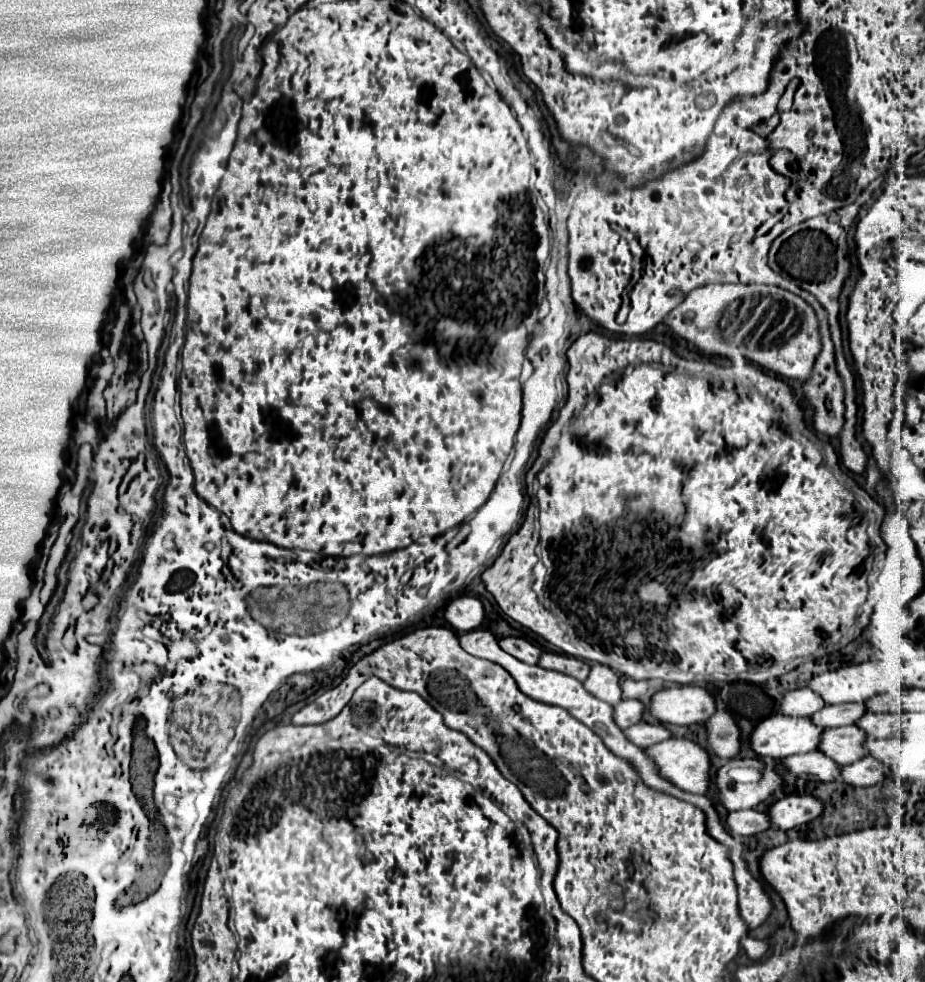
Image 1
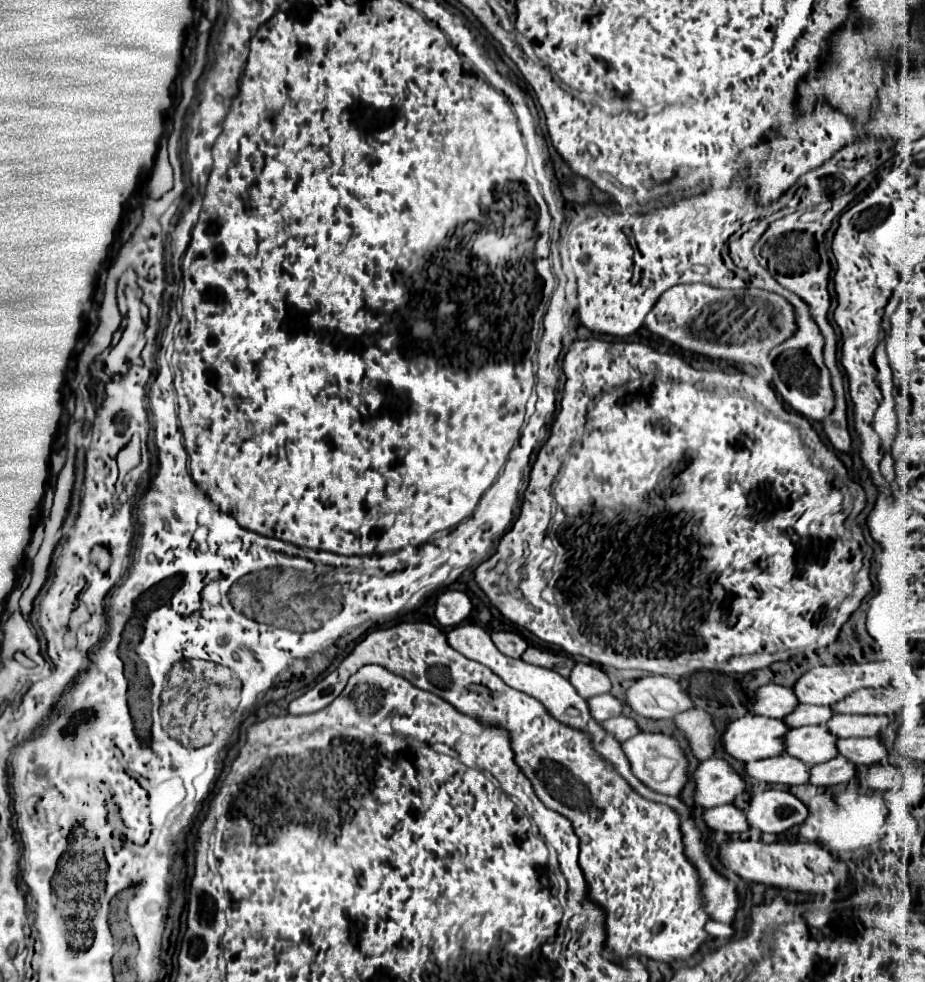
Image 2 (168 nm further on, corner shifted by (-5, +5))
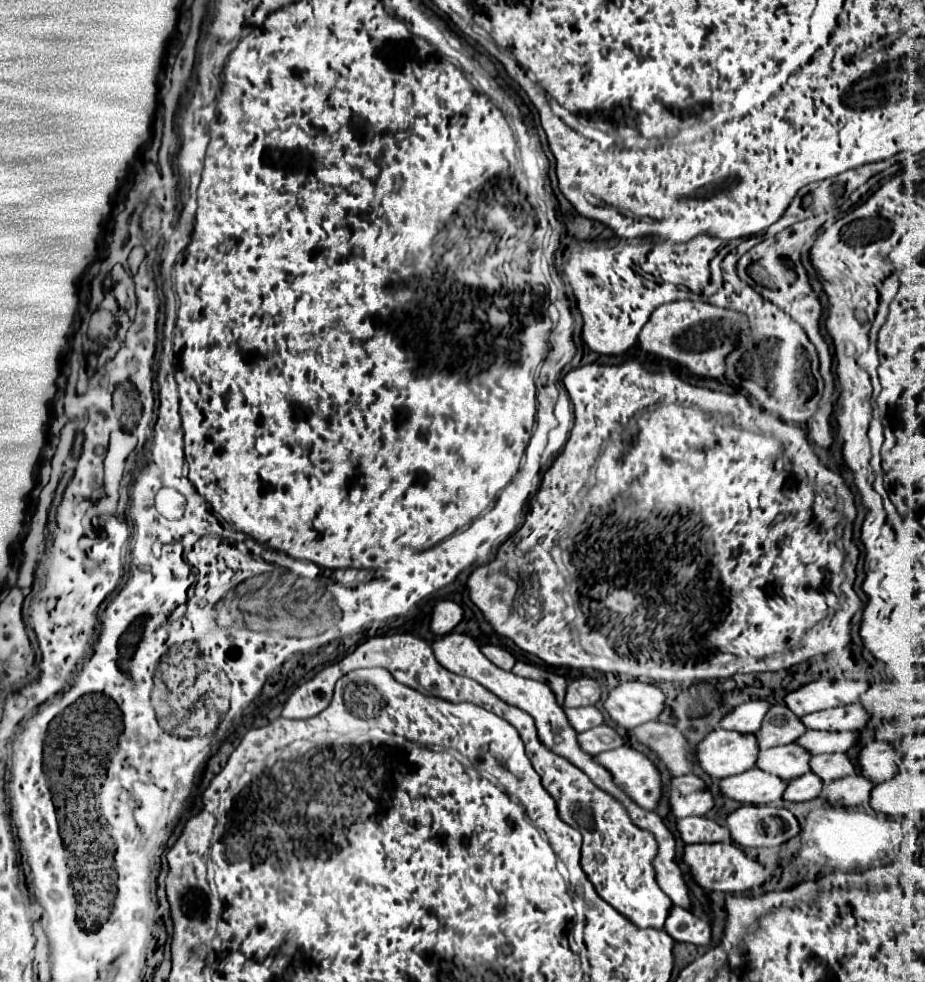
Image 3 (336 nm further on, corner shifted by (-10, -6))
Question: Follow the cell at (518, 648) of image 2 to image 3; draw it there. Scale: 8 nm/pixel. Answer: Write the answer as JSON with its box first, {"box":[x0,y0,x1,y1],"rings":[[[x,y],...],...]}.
{"box":[481,644,515,670],"rings":[[[487,644],[487,646],[481,646],[481,652],[495,664],[499,666],[501,670],[511,670],[513,664],[515,664],[515,658],[501,646],[493,646],[493,644]]]}

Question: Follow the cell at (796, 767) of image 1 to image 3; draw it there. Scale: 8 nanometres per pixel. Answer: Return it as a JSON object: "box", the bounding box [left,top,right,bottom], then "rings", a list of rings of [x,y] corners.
{"box":[717,768,787,806],"rings":[[[753,768],[749,772],[723,778],[717,782],[717,786],[719,786],[719,792],[729,800],[763,806],[769,802],[779,802],[787,782],[773,774]]]}

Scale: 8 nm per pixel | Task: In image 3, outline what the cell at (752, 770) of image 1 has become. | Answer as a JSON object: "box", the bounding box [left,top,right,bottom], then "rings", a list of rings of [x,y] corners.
{"box":[669,774,713,818],"rings":[[[693,774],[671,778],[669,786],[669,806],[675,818],[685,816],[705,816],[713,806],[713,796],[705,790],[703,780]]]}

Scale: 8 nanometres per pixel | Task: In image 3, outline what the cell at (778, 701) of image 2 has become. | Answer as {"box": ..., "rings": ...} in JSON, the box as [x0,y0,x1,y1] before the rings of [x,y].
{"box":[717,700,771,732],"rings":[[[761,700],[745,702],[745,704],[733,708],[729,714],[725,714],[717,722],[717,728],[737,730],[737,732],[757,732],[769,706],[771,706],[769,702],[761,702]]]}

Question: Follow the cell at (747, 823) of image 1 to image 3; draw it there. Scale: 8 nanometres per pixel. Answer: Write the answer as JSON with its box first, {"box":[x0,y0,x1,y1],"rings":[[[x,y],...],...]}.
{"box":[677,818,731,844],"rings":[[[681,818],[677,820],[679,836],[685,844],[697,844],[697,842],[725,842],[731,840],[725,826],[719,826],[717,822],[709,818]]]}

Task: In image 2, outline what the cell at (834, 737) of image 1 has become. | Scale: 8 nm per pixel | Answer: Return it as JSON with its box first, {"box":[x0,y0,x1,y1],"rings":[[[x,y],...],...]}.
{"box":[786,725,838,765],"rings":[[[824,725],[790,729],[786,735],[786,753],[802,759],[808,765],[826,763],[838,757],[836,739],[838,737],[828,733]]]}

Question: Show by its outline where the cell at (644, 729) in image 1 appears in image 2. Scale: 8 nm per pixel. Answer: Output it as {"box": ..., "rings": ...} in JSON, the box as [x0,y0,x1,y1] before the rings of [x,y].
{"box":[602,715,640,741],"rings":[[[624,715],[612,717],[612,719],[608,719],[608,721],[602,721],[602,727],[604,727],[606,731],[614,733],[614,737],[618,737],[620,741],[626,741],[628,737],[634,737],[634,733],[640,731],[638,723],[636,723],[634,719],[630,719],[630,717],[624,717]]]}

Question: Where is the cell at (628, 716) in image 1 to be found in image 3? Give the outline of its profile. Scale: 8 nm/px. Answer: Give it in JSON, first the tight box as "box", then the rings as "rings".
{"box":[563,706,603,732],"rings":[[[585,706],[585,708],[563,708],[569,724],[573,724],[573,730],[585,732],[593,726],[603,724],[603,716],[595,706]]]}

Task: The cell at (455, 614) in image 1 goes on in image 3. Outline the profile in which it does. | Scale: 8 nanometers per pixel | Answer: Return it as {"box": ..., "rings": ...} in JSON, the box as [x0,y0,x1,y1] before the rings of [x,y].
{"box":[429,600,463,636],"rings":[[[439,600],[433,608],[429,630],[435,636],[445,636],[461,622],[461,618],[463,618],[463,608],[459,604],[451,600]]]}

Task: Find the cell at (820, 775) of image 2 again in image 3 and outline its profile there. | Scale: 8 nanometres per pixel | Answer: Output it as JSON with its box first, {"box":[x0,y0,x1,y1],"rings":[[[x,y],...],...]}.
{"box":[783,772,823,802],"rings":[[[807,772],[805,776],[787,782],[785,798],[783,800],[789,800],[789,802],[807,802],[807,800],[817,798],[821,794],[821,788],[823,788],[821,778],[819,776],[811,776],[811,772]]]}

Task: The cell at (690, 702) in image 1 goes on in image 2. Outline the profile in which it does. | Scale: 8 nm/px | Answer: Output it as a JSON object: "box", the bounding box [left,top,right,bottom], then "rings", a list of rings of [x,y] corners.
{"box":[626,675,694,719],"rings":[[[650,675],[638,679],[626,693],[626,703],[642,717],[672,719],[678,713],[694,709],[692,697],[682,685],[664,675]]]}

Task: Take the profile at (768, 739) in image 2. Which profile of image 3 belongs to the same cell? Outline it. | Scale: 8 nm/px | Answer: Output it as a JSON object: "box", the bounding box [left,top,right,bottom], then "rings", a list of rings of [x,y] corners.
{"box":[695,730,757,780],"rings":[[[713,730],[697,744],[695,762],[717,780],[741,774],[757,762],[757,738],[755,734]]]}

